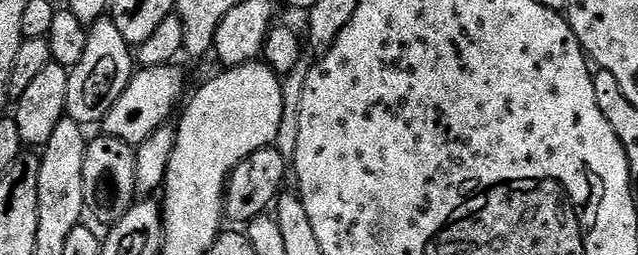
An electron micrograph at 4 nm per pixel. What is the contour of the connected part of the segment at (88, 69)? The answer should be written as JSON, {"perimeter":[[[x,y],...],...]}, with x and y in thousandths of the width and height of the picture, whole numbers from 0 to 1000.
{"perimeter":[[[172,71],[150,82],[138,110],[135,212],[129,212],[129,243],[116,259],[107,290],[107,349],[103,353],[105,467],[122,478],[127,494],[155,490],[163,451],[185,400],[191,353],[205,322],[210,294],[210,204],[185,133],[185,102]]]}

